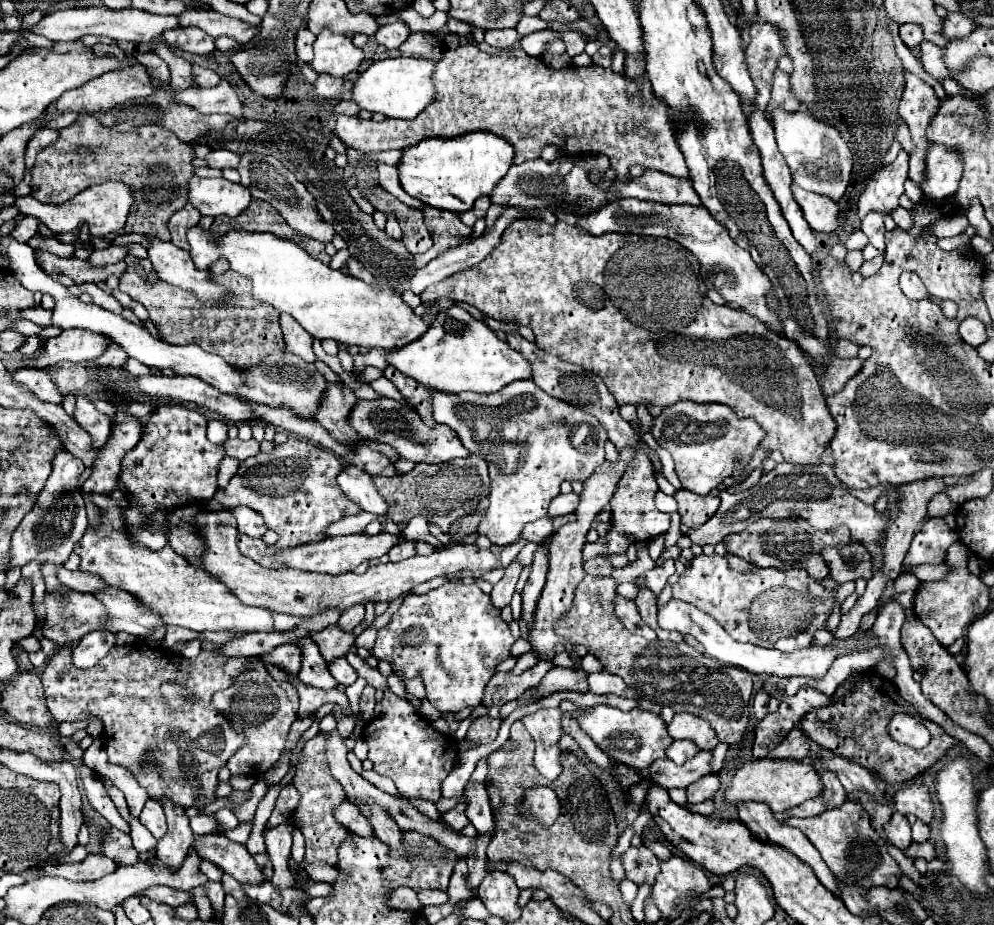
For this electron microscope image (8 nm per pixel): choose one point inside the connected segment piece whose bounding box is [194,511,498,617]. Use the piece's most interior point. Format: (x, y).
(288, 591)

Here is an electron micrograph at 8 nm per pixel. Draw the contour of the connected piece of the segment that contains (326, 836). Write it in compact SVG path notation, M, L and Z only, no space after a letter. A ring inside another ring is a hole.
M318 733L302 749L302 757L300 757L296 775L292 779L292 785L300 793L300 803L290 813L290 823L298 827L306 837L306 855L304 855L306 863L324 861L324 863L336 865L338 847L346 841L346 837L350 837L350 831L334 819L334 809L346 801L346 793L344 793L344 787L330 773L330 767L326 761L326 741L328 737L324 733Z

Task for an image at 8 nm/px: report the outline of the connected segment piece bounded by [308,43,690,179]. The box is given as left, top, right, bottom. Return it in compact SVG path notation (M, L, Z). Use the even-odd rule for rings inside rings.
M462 45L454 51L446 51L442 59L438 61L438 69L434 71L434 85L438 89L438 101L426 109L426 113L420 113L412 121L398 121L398 119L386 119L382 123L366 121L356 115L342 115L334 111L334 105L324 101L316 95L314 89L308 91L308 101L314 105L318 115L322 119L334 117L336 125L334 131L340 137L340 141L346 147L352 147L360 153L380 153L390 149L410 149L418 145L424 139L432 137L458 137L464 133L474 131L490 131L500 137L508 137L516 147L514 163L522 163L528 159L534 159L540 155L540 151L546 145L558 145L570 155L576 153L606 153L612 161L612 167L626 169L630 165L642 165L642 167L654 167L661 172L676 178L689 179L689 169L682 161L682 153L678 153L678 145L672 135L670 119L666 104L656 99L650 83L646 83L646 89L638 89L632 81L626 81L626 77L614 73L612 69L604 69L598 65L588 67L564 67L564 69L550 69L544 65L542 59L530 57L524 53L524 49L506 49L498 55L488 55L480 51L476 45Z

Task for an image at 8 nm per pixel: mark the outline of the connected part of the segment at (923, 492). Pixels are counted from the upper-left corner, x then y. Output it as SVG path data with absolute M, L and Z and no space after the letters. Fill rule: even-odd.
M942 477L922 479L902 487L902 497L900 497L902 509L886 541L886 573L890 573L890 577L896 577L900 573L902 557L906 555L906 549L910 547L914 533L924 523L928 501L932 499L932 495L940 491L944 491Z

